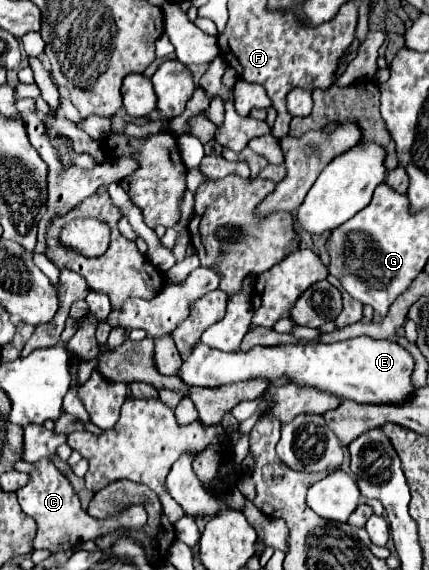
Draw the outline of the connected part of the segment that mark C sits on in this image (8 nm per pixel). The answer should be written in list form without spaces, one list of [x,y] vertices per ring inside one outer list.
[[[43,458],[37,460],[35,470],[29,472],[29,482],[17,490],[17,500],[21,510],[31,516],[37,524],[37,534],[33,540],[33,548],[35,550],[49,550],[49,552],[59,552],[59,550],[73,550],[77,544],[85,542],[85,540],[95,540],[97,536],[111,532],[115,528],[143,528],[147,522],[147,512],[143,506],[139,504],[131,504],[127,506],[123,512],[111,514],[107,518],[91,518],[85,510],[81,510],[81,502],[73,490],[73,486],[69,484],[69,480],[53,466],[51,460]]]

